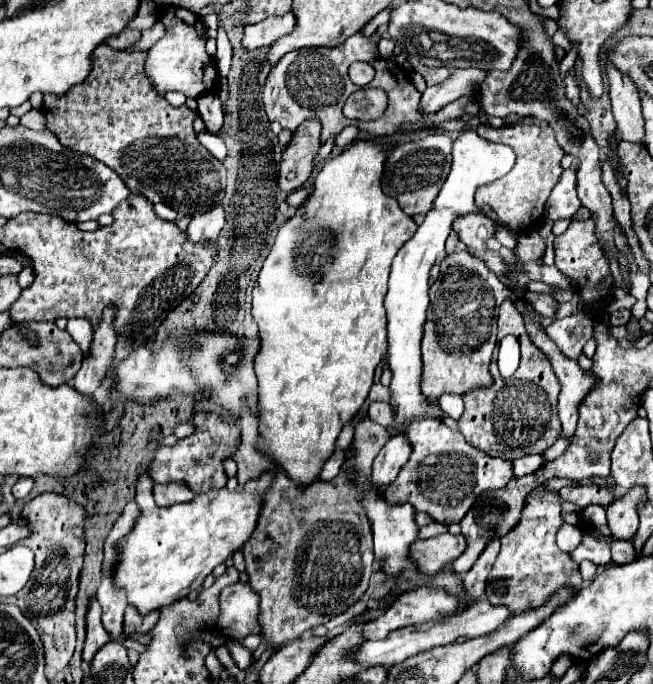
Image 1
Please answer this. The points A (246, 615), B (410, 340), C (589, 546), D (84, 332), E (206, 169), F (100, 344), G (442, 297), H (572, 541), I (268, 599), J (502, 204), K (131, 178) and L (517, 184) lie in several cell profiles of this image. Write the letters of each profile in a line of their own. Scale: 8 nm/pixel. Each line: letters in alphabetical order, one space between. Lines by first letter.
A
B
C
D
E K
F
G
H
I
J L

